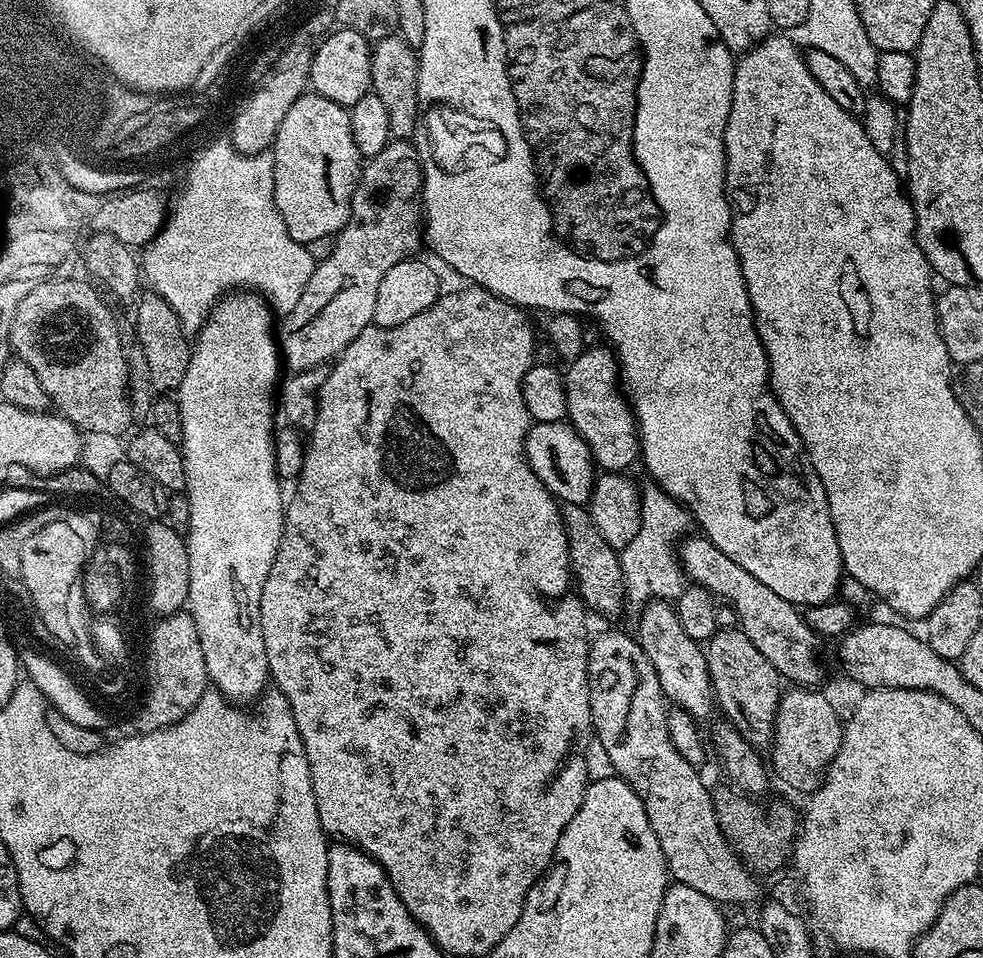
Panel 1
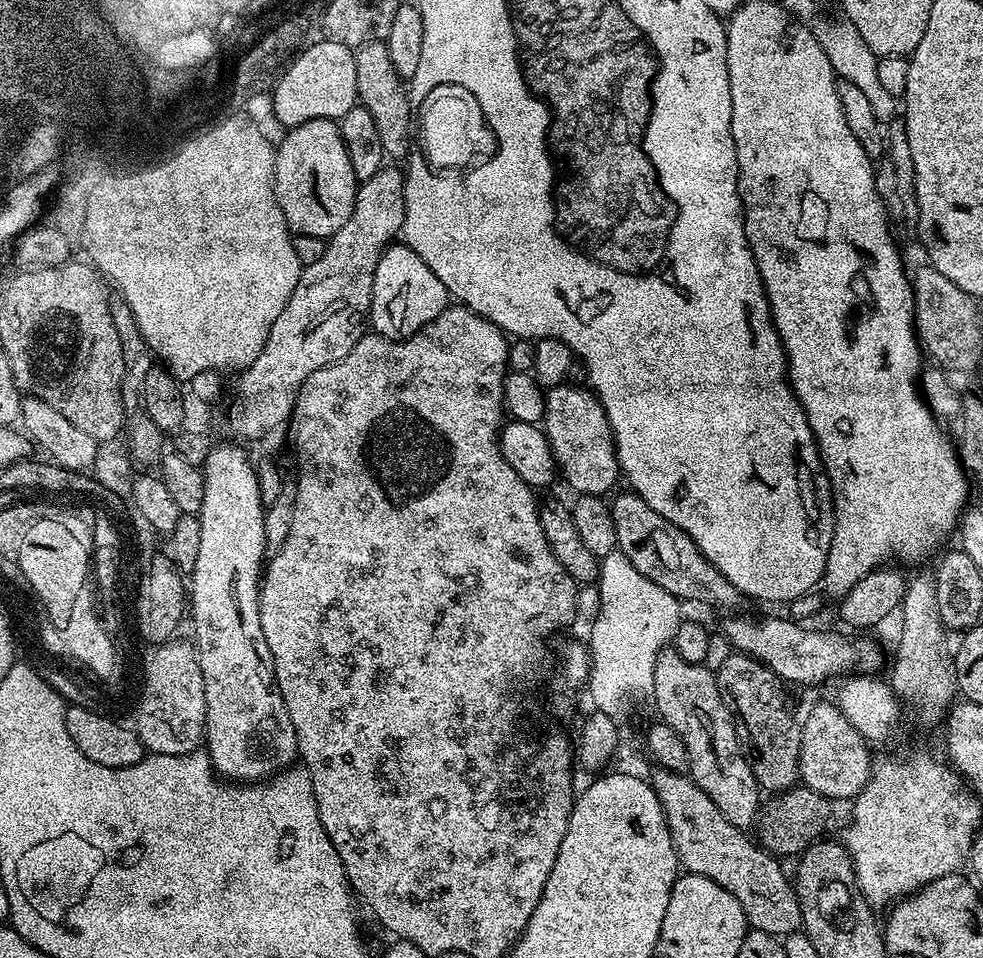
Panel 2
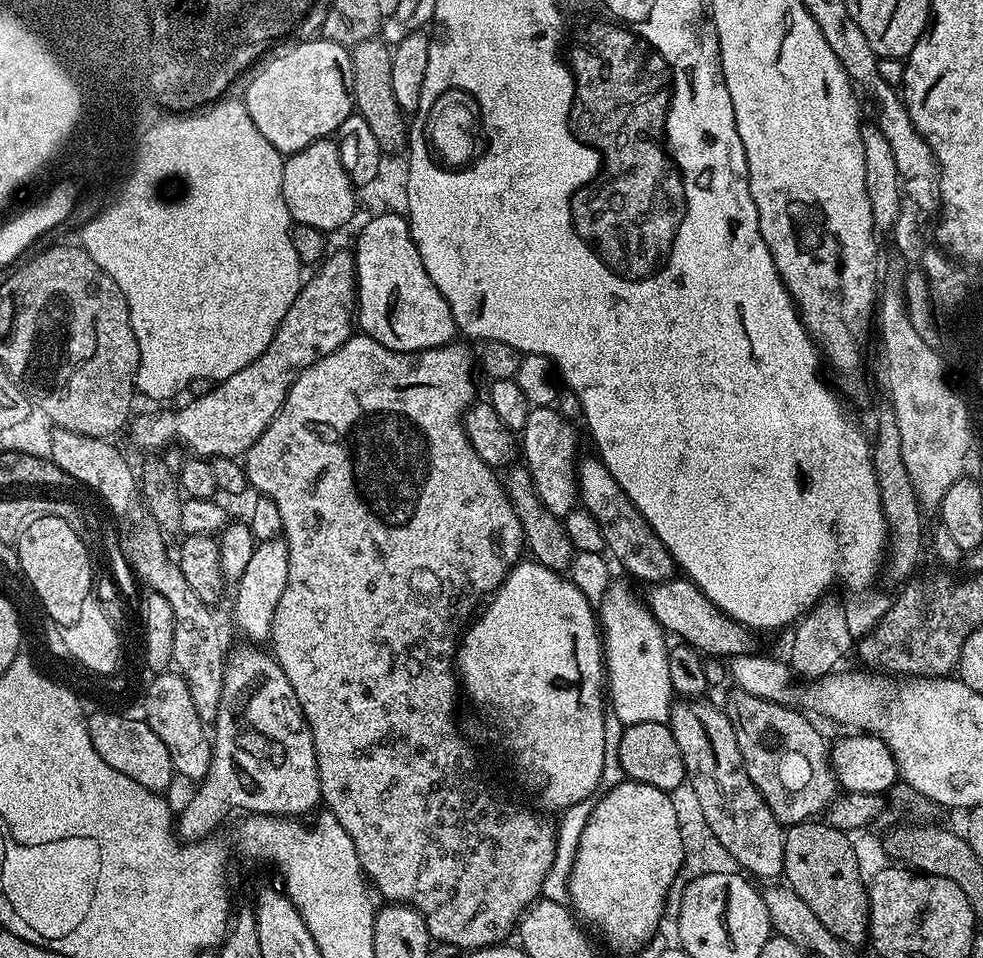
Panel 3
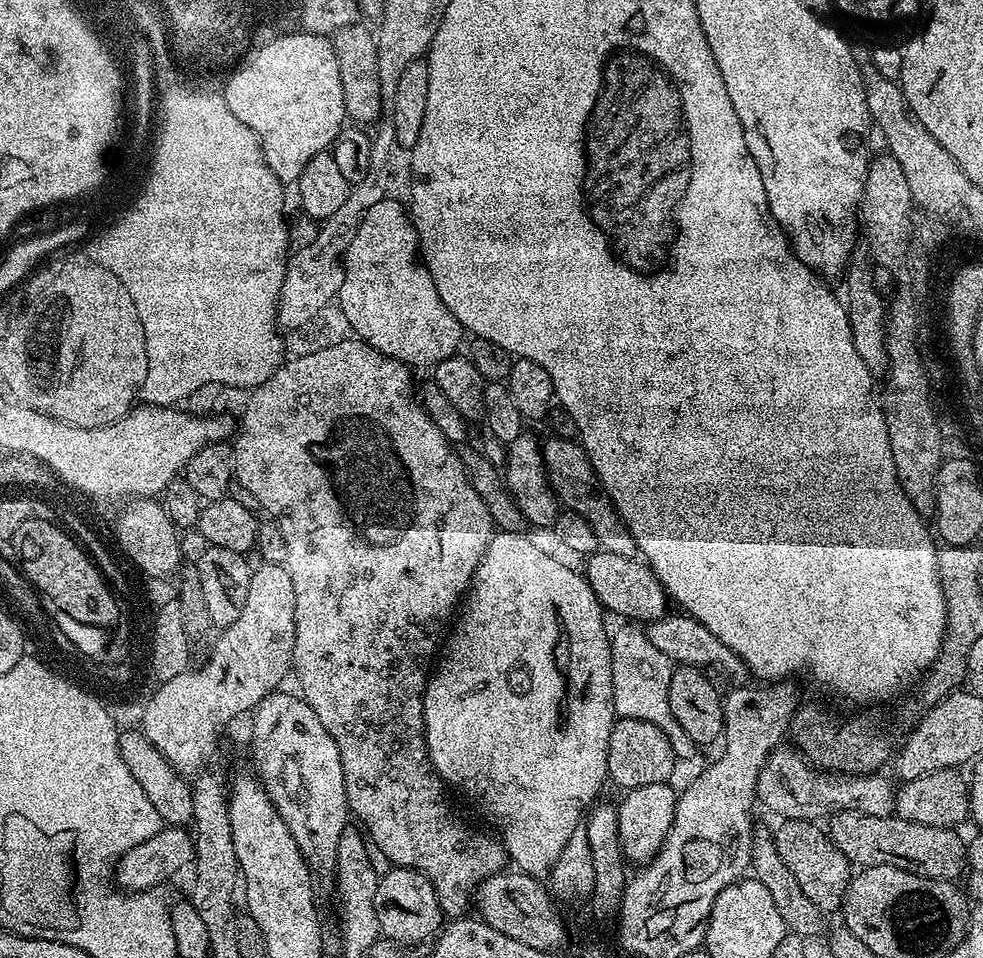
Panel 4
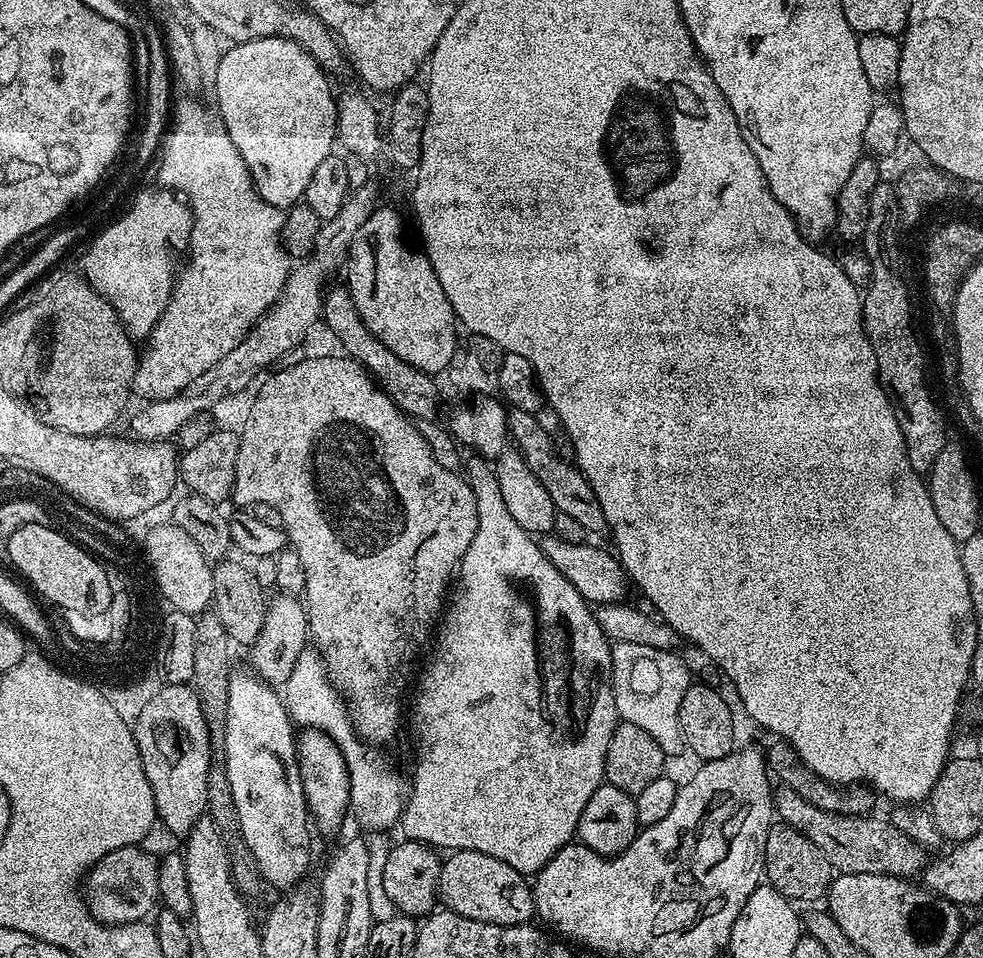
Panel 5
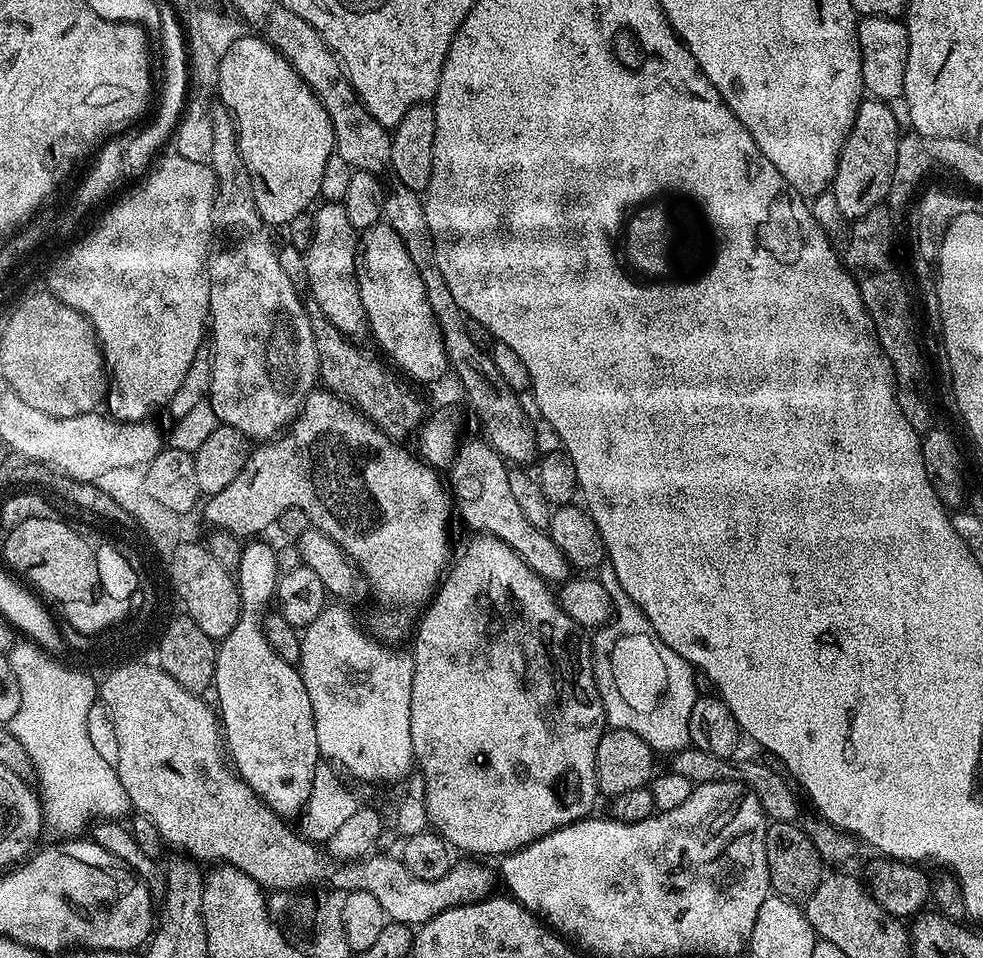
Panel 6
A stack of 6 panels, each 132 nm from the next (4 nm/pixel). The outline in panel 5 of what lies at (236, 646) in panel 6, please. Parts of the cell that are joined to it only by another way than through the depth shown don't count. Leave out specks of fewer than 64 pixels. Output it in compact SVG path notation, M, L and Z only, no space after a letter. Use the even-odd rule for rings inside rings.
M238 671L229 678L229 710L226 714L225 744L222 749L224 767L230 794L233 795L234 810L237 811L241 836L246 842L248 853L256 862L256 869L265 881L279 890L291 890L305 879L308 863L312 860L312 836L308 803L300 781L300 766L296 762L297 733L294 731L288 708L281 693L273 685L260 679L251 671Z

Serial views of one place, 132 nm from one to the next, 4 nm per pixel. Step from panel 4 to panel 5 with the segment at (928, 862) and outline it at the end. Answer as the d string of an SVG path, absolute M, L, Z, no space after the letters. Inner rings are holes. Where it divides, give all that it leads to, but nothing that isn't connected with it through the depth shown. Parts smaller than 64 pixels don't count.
M783 786L775 789L774 812L779 823L789 824L794 830L798 830L806 838L810 838L810 842L814 842L814 846L818 846L818 850L822 850L822 854L826 854L826 858L832 863L833 869L837 873L886 874L887 876L916 878L923 873L926 867L926 859L924 860L926 850L918 842L914 842L914 838L906 838L906 834L902 834L902 830L898 830L898 826L894 826L891 819L875 820L875 815L872 814L843 816L826 810L818 810L818 806L814 806L809 800L802 798L802 794L794 794L794 790Z

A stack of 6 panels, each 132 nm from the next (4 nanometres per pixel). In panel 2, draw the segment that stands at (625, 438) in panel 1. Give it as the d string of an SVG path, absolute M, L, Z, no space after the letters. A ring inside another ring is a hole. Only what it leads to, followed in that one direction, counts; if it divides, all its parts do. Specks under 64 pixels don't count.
M565 382L547 389L542 427L552 447L559 475L562 480L564 476L573 493L607 497L613 491L611 488L615 486L616 479L619 481L622 476L616 443L606 410L602 410L602 402L595 392L584 388L575 388L572 382Z

